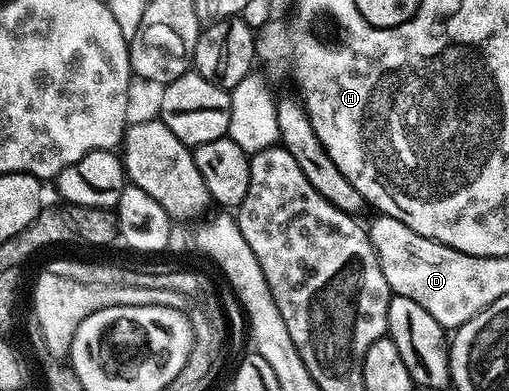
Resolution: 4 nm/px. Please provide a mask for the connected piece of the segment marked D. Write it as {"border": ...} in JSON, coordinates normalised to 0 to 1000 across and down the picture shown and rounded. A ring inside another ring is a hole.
{"border":[[[756,552],[737,555],[735,570],[725,570],[723,596],[739,655],[747,665],[747,685],[754,696],[754,716],[762,716],[768,754],[800,762],[815,772],[847,826],[870,839],[898,839],[910,834],[927,808],[935,808],[947,793],[935,788],[935,772],[904,772],[904,680],[939,680],[939,655],[927,655],[919,645],[904,645],[880,624],[864,624],[847,609],[825,604],[802,583],[802,573],[786,573],[786,563]]]}

